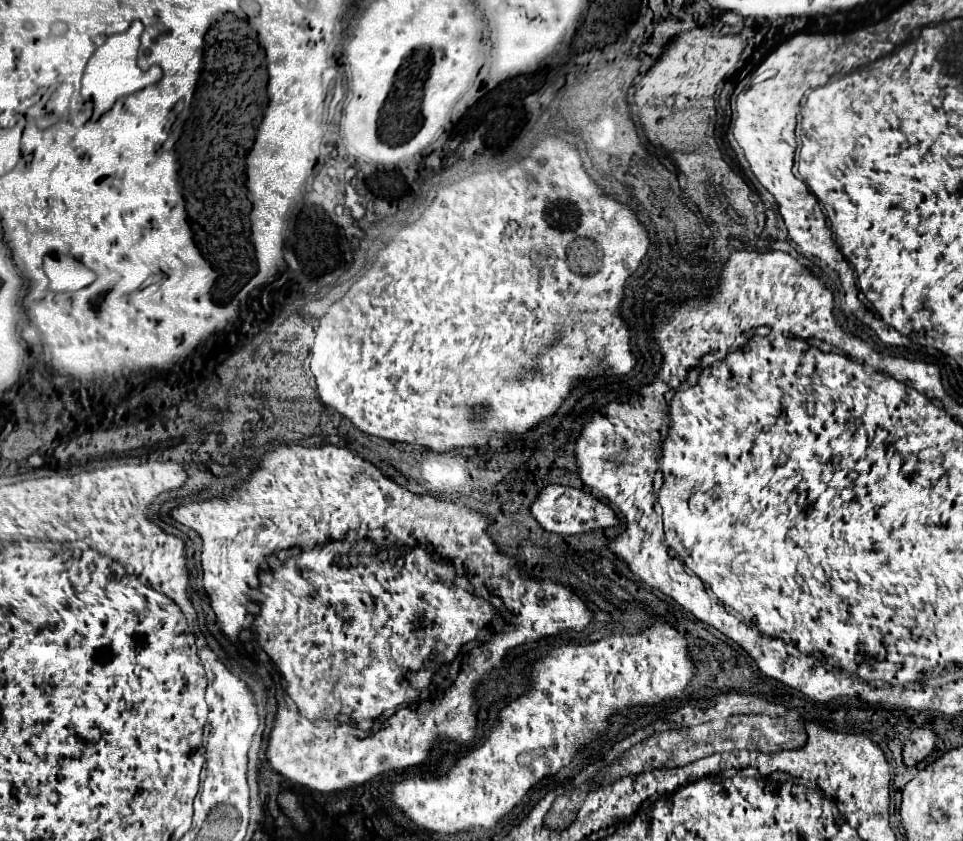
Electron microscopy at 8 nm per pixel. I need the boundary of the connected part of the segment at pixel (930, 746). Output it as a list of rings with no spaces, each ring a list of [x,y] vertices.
[[[923,728],[913,730],[903,744],[903,764],[907,768],[911,768],[911,766],[923,762],[935,750],[935,742],[937,742],[935,732],[923,730]]]

